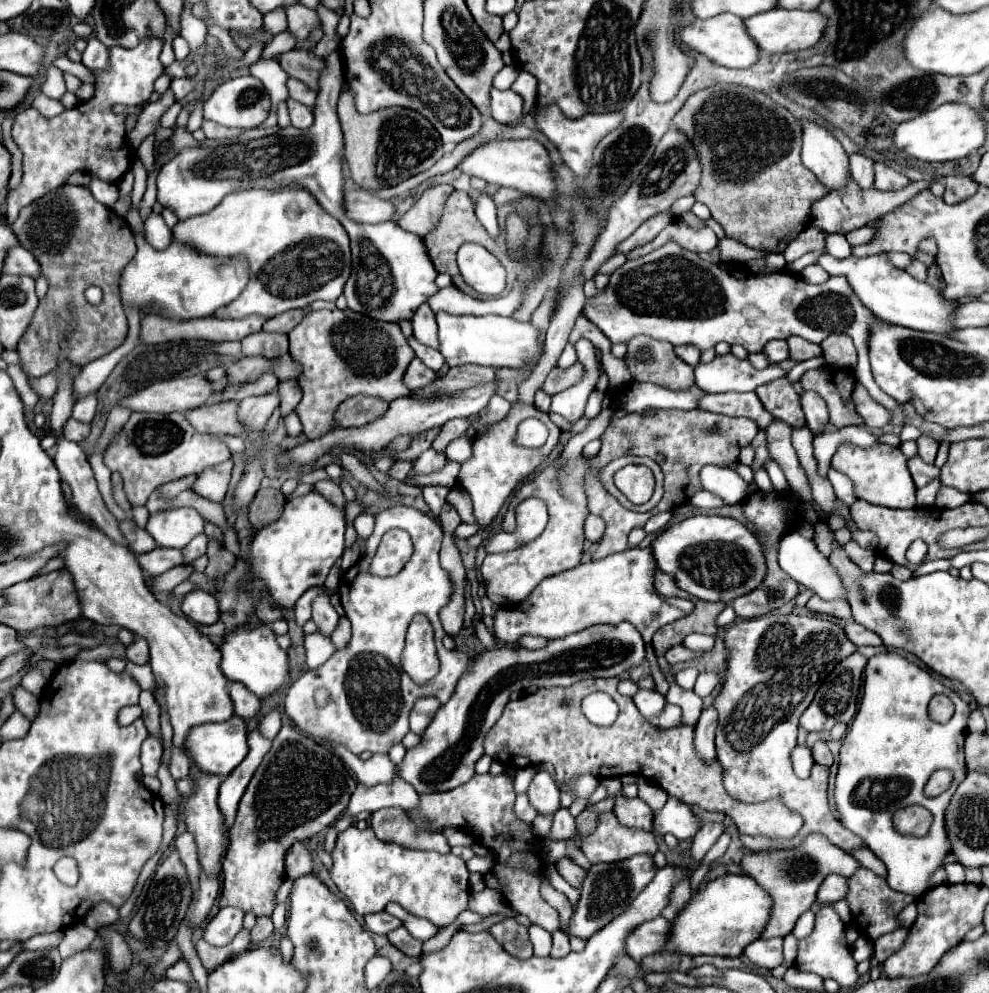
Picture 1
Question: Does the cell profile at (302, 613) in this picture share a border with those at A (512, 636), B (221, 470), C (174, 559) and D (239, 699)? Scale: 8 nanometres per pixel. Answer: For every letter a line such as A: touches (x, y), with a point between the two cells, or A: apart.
A: apart
B: apart
C: apart
D: apart

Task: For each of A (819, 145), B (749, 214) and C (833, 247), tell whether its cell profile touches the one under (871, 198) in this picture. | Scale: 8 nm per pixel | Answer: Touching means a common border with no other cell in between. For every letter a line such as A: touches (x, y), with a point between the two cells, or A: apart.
A: touches (840, 190)
B: touches (810, 207)
C: touches (834, 233)

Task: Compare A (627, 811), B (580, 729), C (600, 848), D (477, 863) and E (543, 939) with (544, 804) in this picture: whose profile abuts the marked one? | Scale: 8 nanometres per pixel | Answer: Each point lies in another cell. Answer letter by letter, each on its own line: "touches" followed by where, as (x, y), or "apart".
A: apart
B: touches (557, 784)
C: apart
D: apart
E: apart

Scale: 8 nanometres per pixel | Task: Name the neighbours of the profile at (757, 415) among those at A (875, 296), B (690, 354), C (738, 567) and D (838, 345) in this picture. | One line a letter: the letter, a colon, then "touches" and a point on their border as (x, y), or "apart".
A: apart
B: apart
C: apart
D: apart

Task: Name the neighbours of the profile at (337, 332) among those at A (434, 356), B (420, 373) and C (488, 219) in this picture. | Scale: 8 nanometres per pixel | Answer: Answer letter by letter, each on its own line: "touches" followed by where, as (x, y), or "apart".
A: touches (411, 348)
B: touches (404, 375)
C: apart

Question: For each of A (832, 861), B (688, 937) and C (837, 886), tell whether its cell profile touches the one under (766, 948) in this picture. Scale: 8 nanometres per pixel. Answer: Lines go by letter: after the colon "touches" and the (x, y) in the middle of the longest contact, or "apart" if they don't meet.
A: touches (771, 938)
B: touches (747, 944)
C: apart

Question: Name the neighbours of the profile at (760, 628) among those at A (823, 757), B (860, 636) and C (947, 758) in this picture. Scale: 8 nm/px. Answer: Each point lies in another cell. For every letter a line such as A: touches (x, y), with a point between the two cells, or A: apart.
A: touches (822, 764)
B: touches (848, 637)
C: touches (850, 831)

